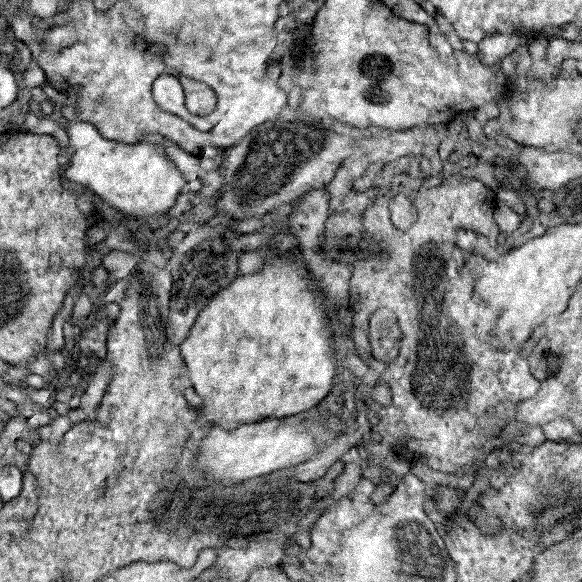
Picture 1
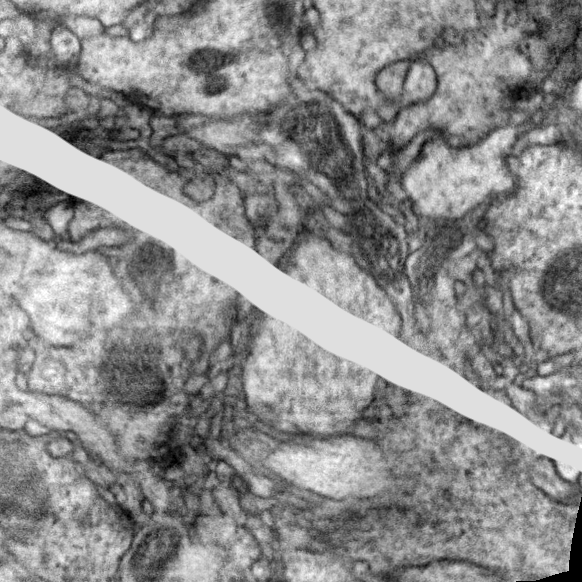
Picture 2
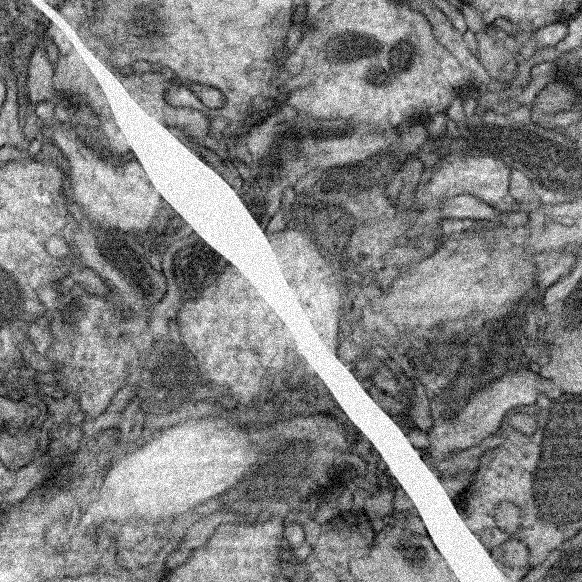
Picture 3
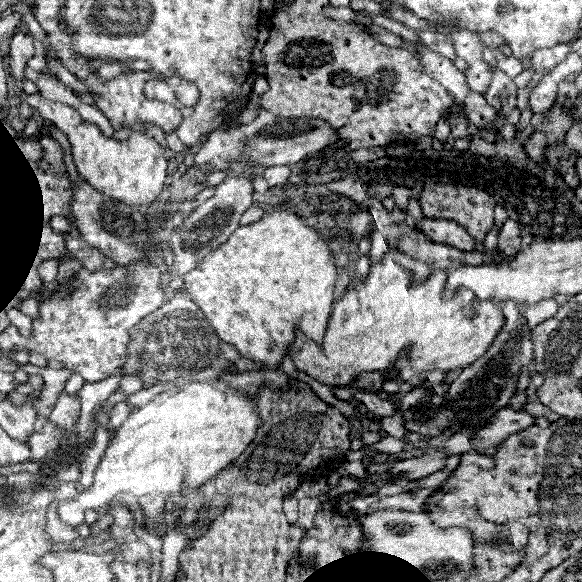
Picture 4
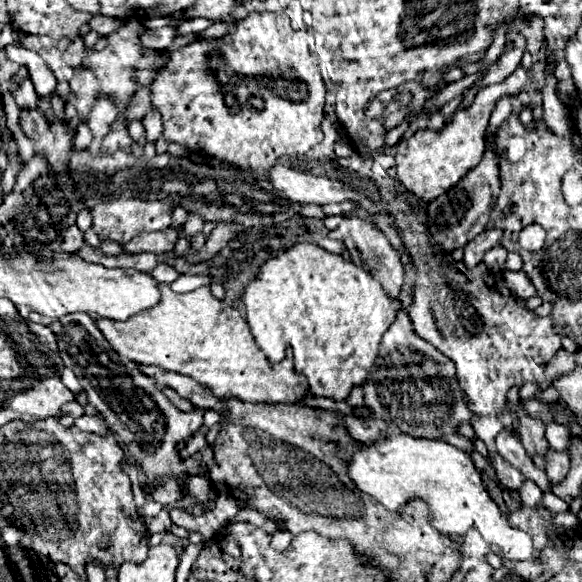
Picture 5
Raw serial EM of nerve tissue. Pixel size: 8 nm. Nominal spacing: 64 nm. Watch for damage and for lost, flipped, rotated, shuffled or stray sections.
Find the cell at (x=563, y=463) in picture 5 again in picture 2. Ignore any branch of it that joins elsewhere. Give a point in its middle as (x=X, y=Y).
(x=522, y=399)

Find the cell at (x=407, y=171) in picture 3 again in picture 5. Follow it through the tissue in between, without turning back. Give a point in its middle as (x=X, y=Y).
(x=194, y=226)

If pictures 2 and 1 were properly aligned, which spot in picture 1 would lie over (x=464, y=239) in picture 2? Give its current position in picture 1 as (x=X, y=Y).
(x=116, y=232)

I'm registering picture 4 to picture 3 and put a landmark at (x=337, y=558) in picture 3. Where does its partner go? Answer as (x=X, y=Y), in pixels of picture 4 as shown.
(x=322, y=536)

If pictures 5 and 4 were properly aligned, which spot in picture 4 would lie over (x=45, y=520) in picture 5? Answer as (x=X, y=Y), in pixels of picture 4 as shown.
(x=580, y=516)

